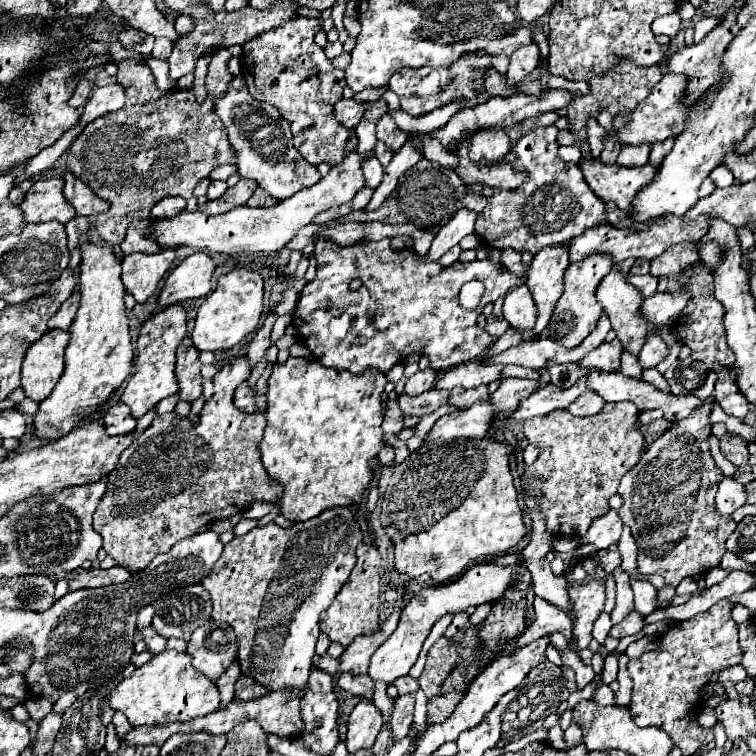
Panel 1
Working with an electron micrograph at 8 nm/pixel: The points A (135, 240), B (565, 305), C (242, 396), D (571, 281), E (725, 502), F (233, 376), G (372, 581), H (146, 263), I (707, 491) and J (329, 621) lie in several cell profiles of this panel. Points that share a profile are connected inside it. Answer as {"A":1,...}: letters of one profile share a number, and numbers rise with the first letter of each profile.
{"A":1,"B":2,"C":3,"D":2,"E":4,"F":5,"G":6,"H":7,"I":8,"J":6}

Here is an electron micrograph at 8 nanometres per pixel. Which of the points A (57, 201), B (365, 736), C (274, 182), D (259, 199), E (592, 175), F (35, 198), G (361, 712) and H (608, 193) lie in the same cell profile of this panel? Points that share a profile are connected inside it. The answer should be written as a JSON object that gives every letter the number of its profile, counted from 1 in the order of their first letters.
{"A":1,"B":2,"C":3,"D":4,"E":5,"F":1,"G":2,"H":5}

